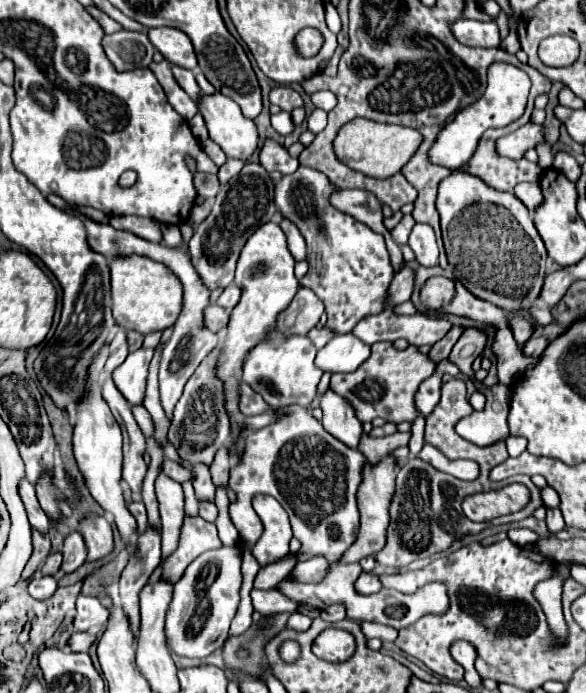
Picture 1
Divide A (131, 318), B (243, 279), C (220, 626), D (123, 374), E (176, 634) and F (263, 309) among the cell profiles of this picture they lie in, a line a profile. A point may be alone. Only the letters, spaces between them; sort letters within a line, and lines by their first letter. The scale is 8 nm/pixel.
A
B F
C E
D

